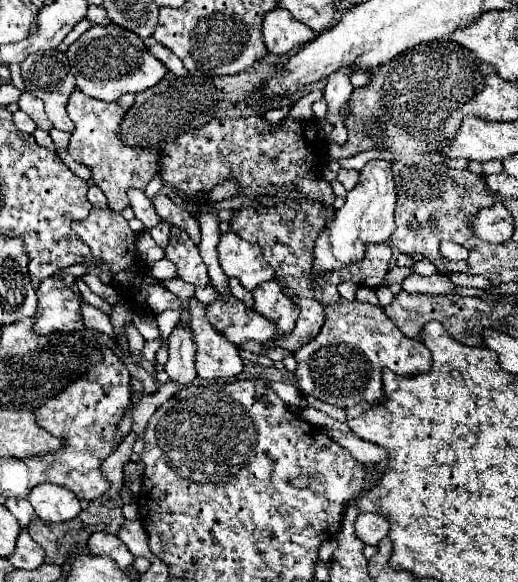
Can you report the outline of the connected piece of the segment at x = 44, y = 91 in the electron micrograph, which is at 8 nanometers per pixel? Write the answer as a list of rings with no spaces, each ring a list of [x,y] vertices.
[[[49,49],[49,51],[37,51],[33,55],[29,55],[23,63],[21,63],[21,77],[25,81],[25,87],[29,93],[33,93],[35,97],[43,99],[45,103],[45,113],[51,119],[53,127],[59,131],[67,131],[71,133],[75,129],[73,121],[69,119],[67,111],[65,111],[65,103],[69,99],[69,93],[75,87],[75,75],[71,73],[69,61],[65,53],[59,53],[57,49]]]

